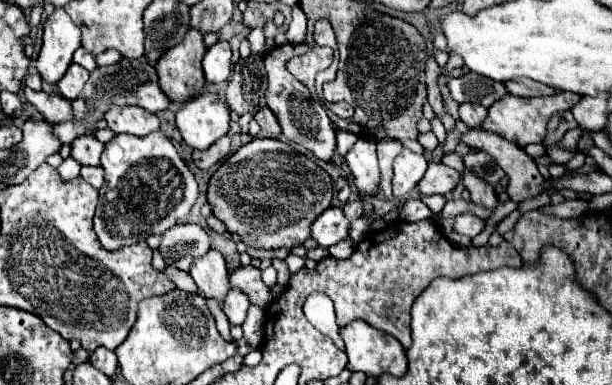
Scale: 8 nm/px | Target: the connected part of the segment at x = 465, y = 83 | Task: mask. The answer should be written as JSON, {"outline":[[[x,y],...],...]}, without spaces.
{"outline":[[[468,72],[460,78],[450,78],[448,88],[456,102],[478,102],[486,108],[508,94],[502,82],[490,82],[490,78],[482,78],[474,72]]]}

